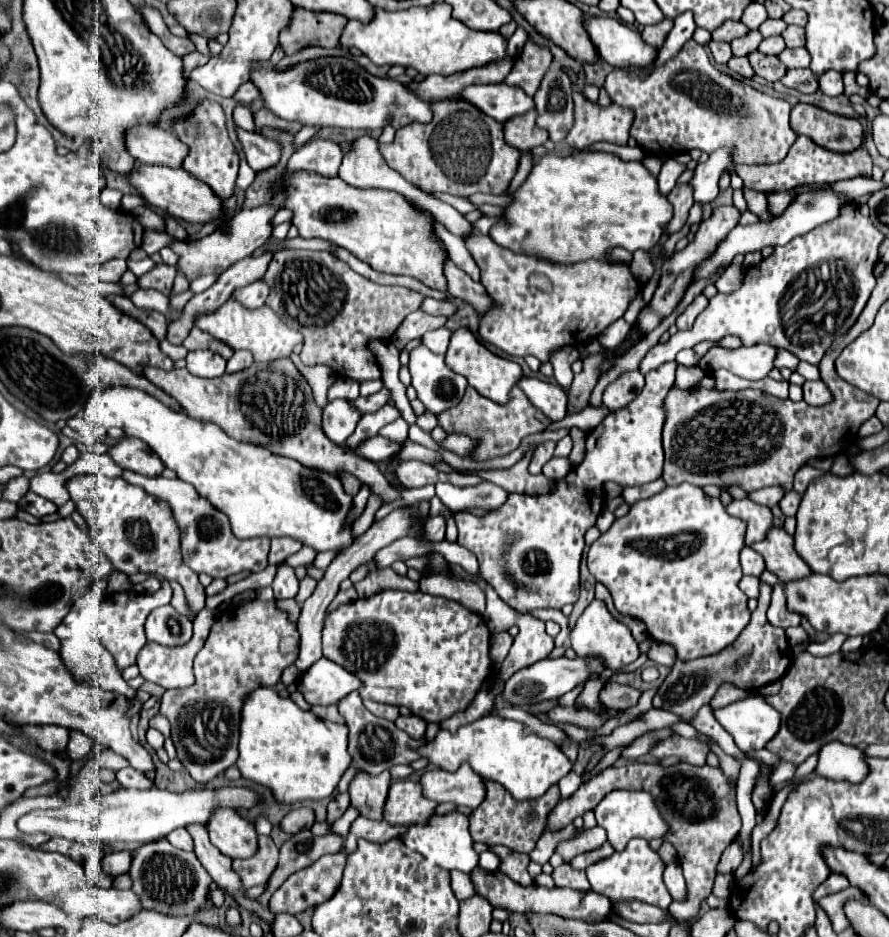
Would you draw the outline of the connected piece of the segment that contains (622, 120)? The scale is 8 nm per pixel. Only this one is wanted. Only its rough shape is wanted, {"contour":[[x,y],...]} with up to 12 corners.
{"contour":[[574,87],[570,147],[626,145],[634,109],[600,107]]}

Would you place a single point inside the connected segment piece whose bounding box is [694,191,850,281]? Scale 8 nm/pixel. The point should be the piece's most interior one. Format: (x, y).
(807, 211)

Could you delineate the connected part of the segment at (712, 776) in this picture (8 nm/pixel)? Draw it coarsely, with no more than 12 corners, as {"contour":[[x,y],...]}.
{"contour":[[608,767],[550,813],[570,825],[614,789],[654,793],[702,901],[740,829],[722,769]]}

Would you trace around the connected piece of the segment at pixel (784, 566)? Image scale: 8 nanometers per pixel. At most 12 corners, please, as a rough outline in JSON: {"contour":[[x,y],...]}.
{"contour":[[784,527],[750,545],[780,581],[812,573]]}

